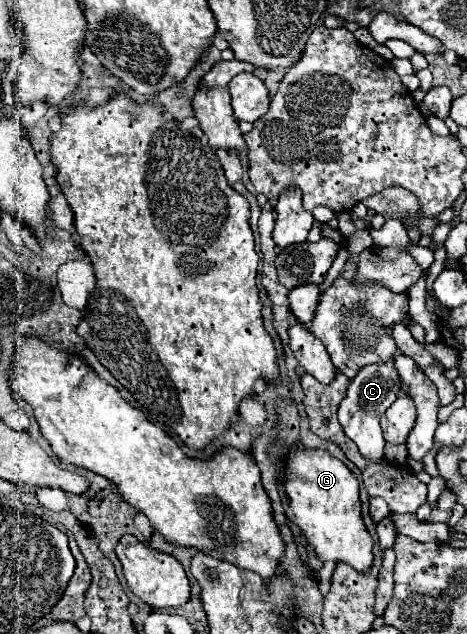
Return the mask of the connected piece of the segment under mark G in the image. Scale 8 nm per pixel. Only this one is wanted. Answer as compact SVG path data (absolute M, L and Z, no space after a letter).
M296 450L294 454L290 454L286 464L284 486L292 512L292 524L300 528L300 534L306 538L316 558L324 564L350 564L360 574L370 572L374 560L374 540L368 534L360 514L356 476L344 464L340 464L340 460L332 458L324 450Z

